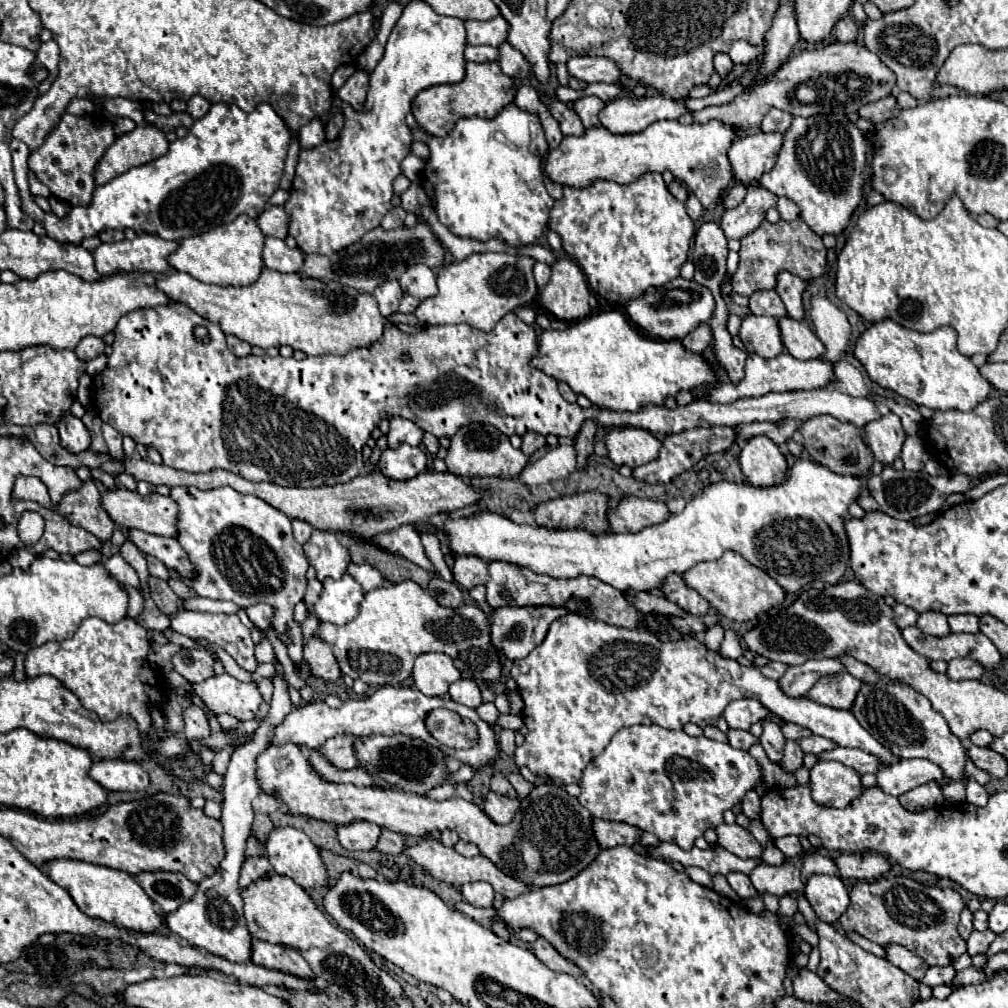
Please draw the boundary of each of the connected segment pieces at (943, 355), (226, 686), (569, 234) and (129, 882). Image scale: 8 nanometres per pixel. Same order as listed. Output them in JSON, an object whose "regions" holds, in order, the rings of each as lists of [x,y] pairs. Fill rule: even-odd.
{"regions":[[[[883,320],[871,324],[871,328],[861,334],[855,346],[855,356],[865,366],[873,382],[931,410],[969,412],[979,402],[987,400],[993,390],[971,358],[957,350],[957,332],[949,326],[921,334],[903,328],[893,320]]],[[[225,672],[195,684],[195,694],[207,706],[213,706],[215,714],[227,712],[237,720],[253,720],[263,700],[255,682],[239,682]]],[[[647,172],[633,184],[595,180],[581,190],[565,186],[563,198],[555,200],[551,210],[549,228],[561,236],[563,250],[581,266],[593,292],[615,304],[623,304],[629,298],[641,296],[651,286],[663,286],[665,282],[677,278],[695,234],[695,224],[685,212],[685,206],[671,196],[667,184],[657,172]]],[[[51,860],[45,864],[45,874],[65,888],[79,910],[91,918],[101,918],[109,924],[115,924],[119,930],[133,930],[141,934],[165,932],[165,918],[157,912],[155,902],[145,894],[137,880],[121,870],[107,866],[95,866],[81,860]]]]}

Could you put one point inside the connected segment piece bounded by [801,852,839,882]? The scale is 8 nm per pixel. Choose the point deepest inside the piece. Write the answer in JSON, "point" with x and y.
{"point":[815,864]}

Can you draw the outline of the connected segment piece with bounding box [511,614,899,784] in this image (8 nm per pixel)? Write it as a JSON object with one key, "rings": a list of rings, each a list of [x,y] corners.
{"rings":[[[567,614],[551,624],[541,646],[537,646],[529,656],[513,662],[511,676],[515,678],[517,690],[525,702],[523,722],[529,728],[525,742],[515,748],[515,764],[519,768],[527,766],[537,778],[551,780],[553,784],[579,784],[589,760],[599,756],[613,734],[623,726],[659,724],[667,730],[681,730],[687,722],[693,722],[699,728],[713,726],[733,698],[755,698],[781,720],[801,724],[813,734],[833,740],[837,746],[873,752],[873,756],[877,756],[885,766],[899,760],[881,742],[877,742],[849,710],[821,706],[803,696],[787,698],[775,680],[769,680],[753,666],[745,668],[737,660],[727,660],[721,658],[719,652],[709,652],[697,638],[661,642],[651,630],[627,630],[587,616]]]}

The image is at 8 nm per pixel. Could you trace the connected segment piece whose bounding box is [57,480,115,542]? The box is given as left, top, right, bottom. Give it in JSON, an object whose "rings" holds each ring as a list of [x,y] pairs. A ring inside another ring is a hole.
{"rings":[[[91,480],[85,482],[83,488],[65,494],[57,506],[57,512],[67,516],[73,524],[95,534],[101,542],[109,540],[115,530],[115,522],[103,510],[101,494]]]}

